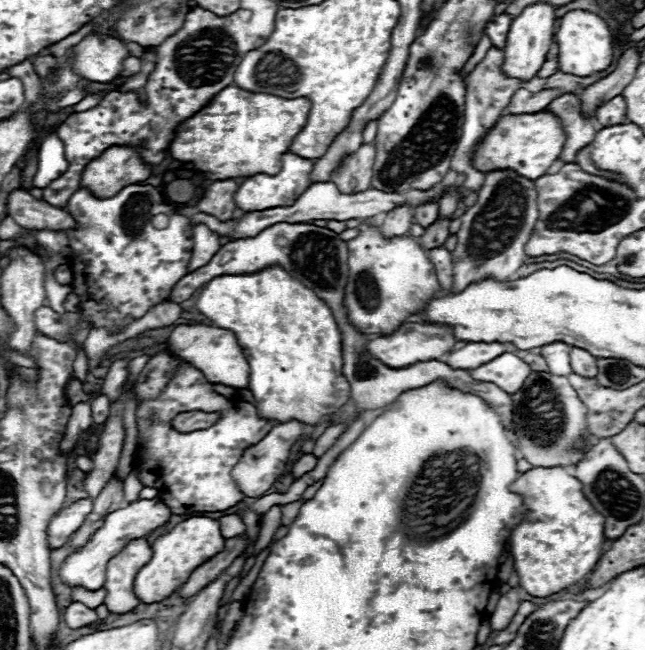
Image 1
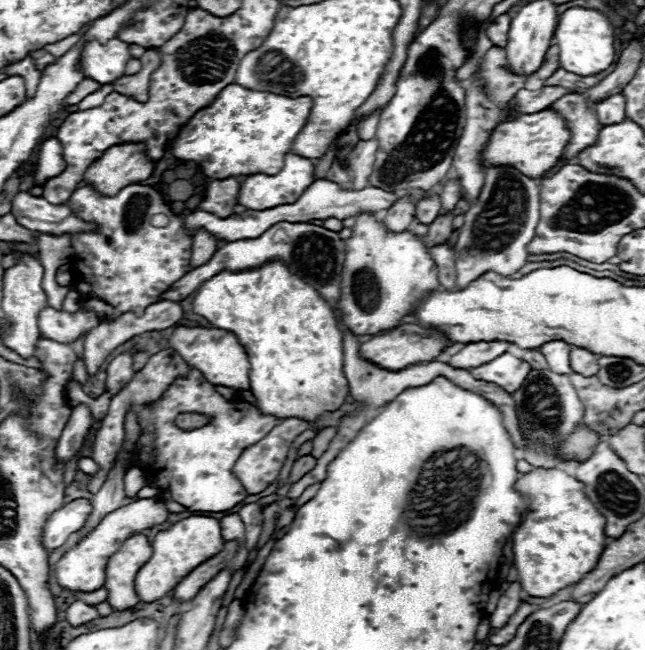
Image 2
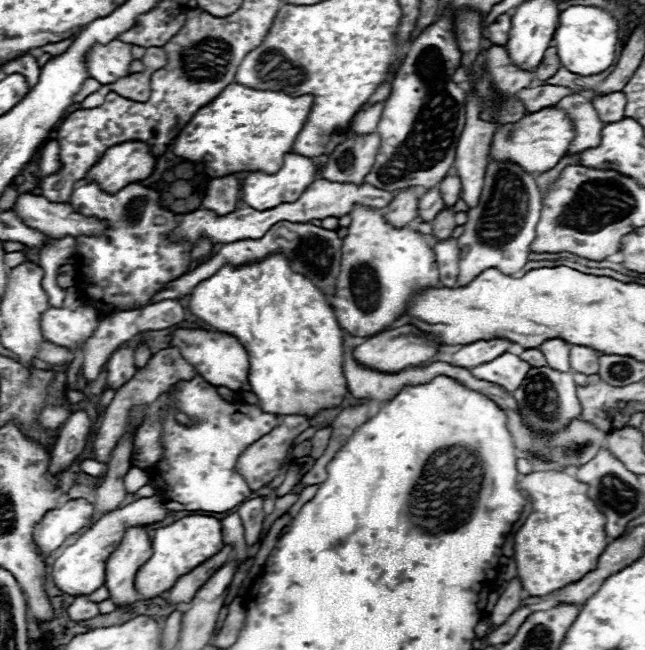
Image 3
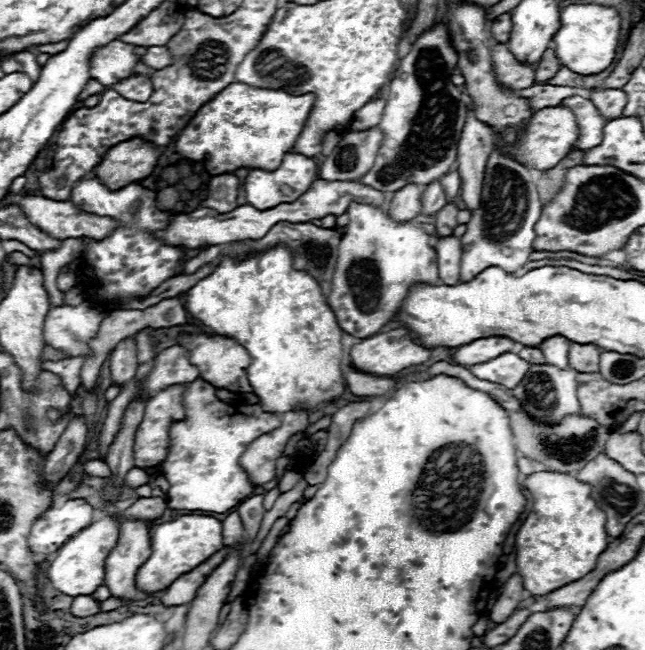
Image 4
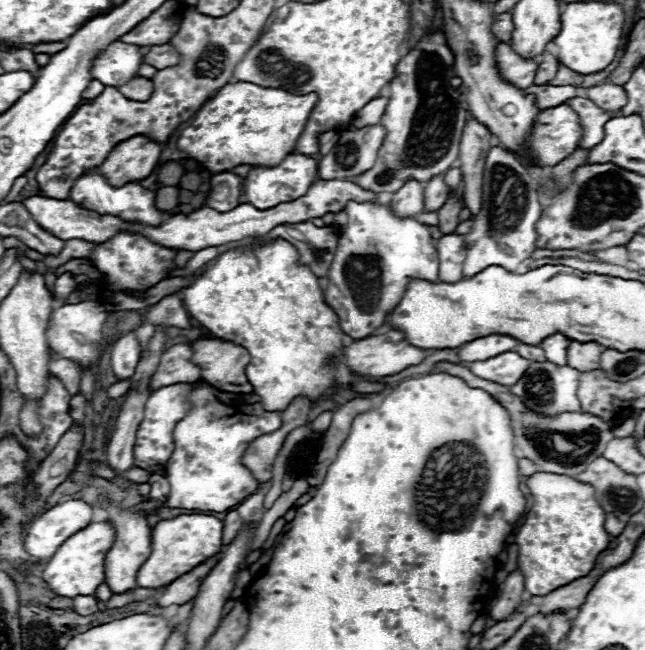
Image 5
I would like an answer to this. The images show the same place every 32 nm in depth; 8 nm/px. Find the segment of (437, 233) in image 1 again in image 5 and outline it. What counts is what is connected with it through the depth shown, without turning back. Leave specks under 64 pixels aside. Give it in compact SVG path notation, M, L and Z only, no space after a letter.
M450 196L448 200L446 200L446 204L438 210L438 228L440 228L440 232L446 236L446 234L452 234L454 230L456 230L456 226L458 226L458 214L460 214L460 196Z

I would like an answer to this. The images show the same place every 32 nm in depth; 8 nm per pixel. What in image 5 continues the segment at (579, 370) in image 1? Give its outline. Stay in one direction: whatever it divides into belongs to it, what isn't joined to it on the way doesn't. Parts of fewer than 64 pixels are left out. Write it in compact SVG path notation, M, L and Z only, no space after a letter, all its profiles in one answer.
M570 342L568 346L568 366L580 372L590 372L600 368L600 354L604 352L602 346L596 342Z

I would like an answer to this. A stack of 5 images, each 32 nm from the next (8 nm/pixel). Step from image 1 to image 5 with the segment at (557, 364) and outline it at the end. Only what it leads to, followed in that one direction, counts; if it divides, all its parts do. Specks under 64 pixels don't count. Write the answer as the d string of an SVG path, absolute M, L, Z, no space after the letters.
M552 334L552 336L548 336L540 342L540 346L546 354L546 360L554 362L554 364L560 364L560 366L568 364L568 360L566 360L568 344L570 344L570 340L564 334Z

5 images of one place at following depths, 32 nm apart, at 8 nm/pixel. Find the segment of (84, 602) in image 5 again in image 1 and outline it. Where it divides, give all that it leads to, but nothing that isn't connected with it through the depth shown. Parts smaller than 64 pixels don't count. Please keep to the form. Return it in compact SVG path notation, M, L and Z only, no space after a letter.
M72 602L66 612L64 612L64 622L68 624L68 628L76 630L76 628L82 628L82 626L88 626L88 624L94 624L98 620L96 612L90 610L88 606L84 606L82 602Z

